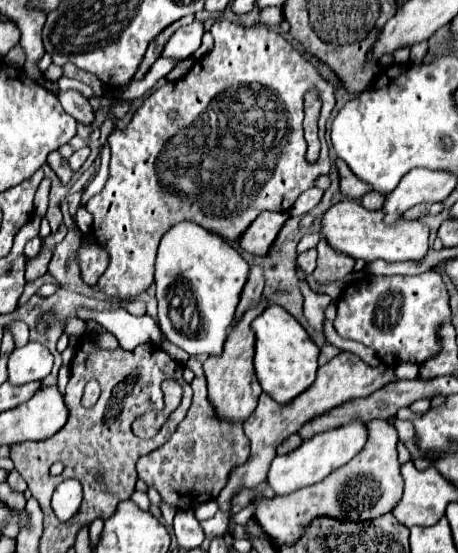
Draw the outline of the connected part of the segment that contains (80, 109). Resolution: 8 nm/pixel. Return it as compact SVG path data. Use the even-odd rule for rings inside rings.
M51 83L50 91L58 97L62 109L64 109L68 115L72 115L74 119L78 119L78 121L84 123L84 125L92 125L92 121L94 121L94 111L92 111L88 99L82 97L82 93L78 93L76 90L58 93L56 83Z

